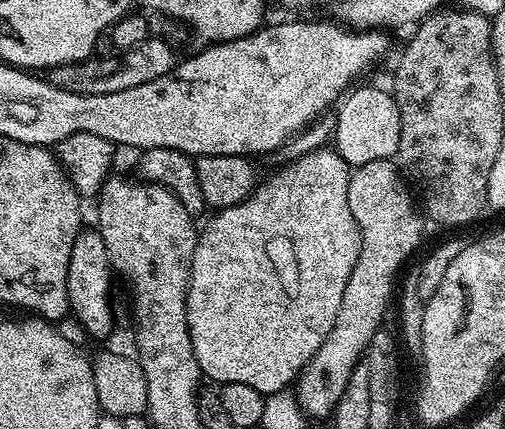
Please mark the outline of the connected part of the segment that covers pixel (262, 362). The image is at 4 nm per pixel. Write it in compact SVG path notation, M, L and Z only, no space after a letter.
M331 146L320 147L317 151L308 151L297 157L293 163L288 163L277 175L261 182L250 197L246 197L238 205L230 205L226 209L216 211L213 219L199 232L192 268L188 270L188 292L186 293L186 325L190 329L190 345L194 349L196 363L200 367L201 376L205 380L213 379L213 384L223 385L237 383L251 385L265 397L283 392L296 383L300 371L311 361L319 347L326 341L327 334L335 323L338 307L342 302L346 283L358 261L360 251L359 227L350 213L347 200L347 185L350 166Z

